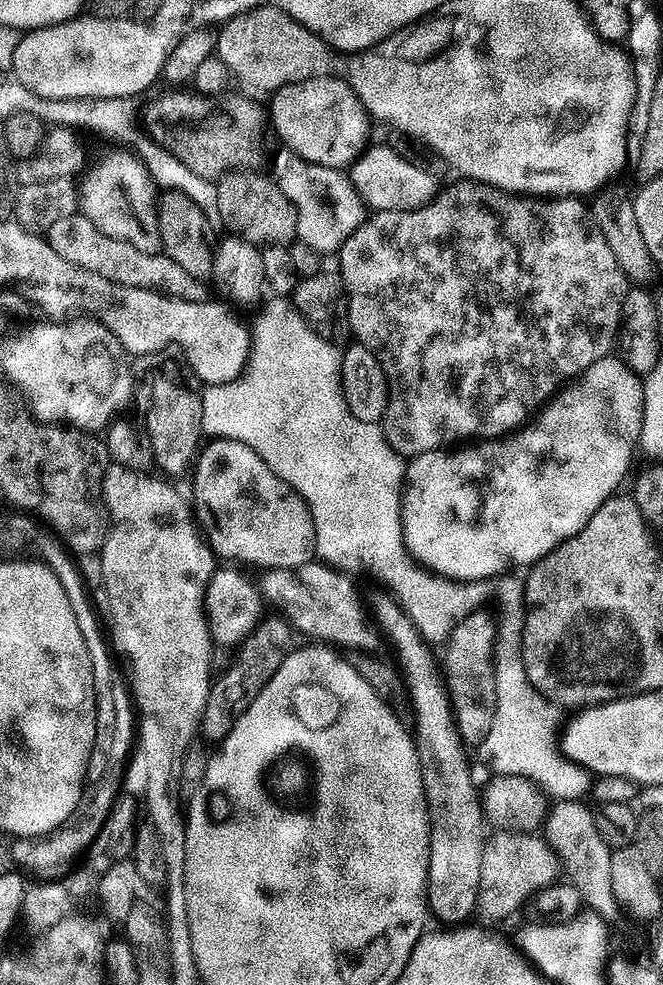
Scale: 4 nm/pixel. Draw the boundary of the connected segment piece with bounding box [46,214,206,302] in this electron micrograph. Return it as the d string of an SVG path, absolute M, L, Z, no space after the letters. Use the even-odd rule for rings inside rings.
M82 214L67 216L54 222L54 226L48 228L46 239L54 254L62 254L66 262L74 262L74 266L80 266L90 274L98 274L111 284L145 288L164 296L173 296L176 300L206 300L204 288L200 285L203 283L197 277L186 274L186 270L182 270L182 266L178 266L174 258L165 256L163 251L146 254L146 250L137 250L135 246L130 246L130 242L118 242L118 238L102 234L102 230L98 230L98 226L94 226L94 222L90 222L90 218Z

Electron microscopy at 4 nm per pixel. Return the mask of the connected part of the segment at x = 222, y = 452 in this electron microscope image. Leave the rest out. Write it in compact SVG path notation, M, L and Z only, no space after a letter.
M212 438L207 441L199 449L198 455L194 460L192 472L192 496L191 499L201 504L208 511L208 516L212 519L212 529L206 532L206 539L209 548L221 561L224 562L240 562L242 560L246 564L258 564L260 568L295 568L297 570L306 564L313 563L316 556L316 535L314 534L314 518L310 514L310 510L306 506L306 502L295 490L282 478L278 478L278 474L274 474L274 470L270 470L270 466L266 466L266 462L262 462L262 458L258 458L258 454L254 454L254 450L250 450L250 446L246 446L237 440L226 440L223 438Z

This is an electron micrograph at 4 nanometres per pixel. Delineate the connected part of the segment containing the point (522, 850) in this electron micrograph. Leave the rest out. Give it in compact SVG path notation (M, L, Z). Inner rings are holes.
M493 831L484 842L475 911L479 914L481 912L488 920L504 920L511 912L519 910L524 899L527 901L531 894L553 883L557 879L556 872L558 876L557 858L539 835Z

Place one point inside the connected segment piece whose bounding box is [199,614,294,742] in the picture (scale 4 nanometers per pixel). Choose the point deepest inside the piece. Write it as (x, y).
(256, 661)

